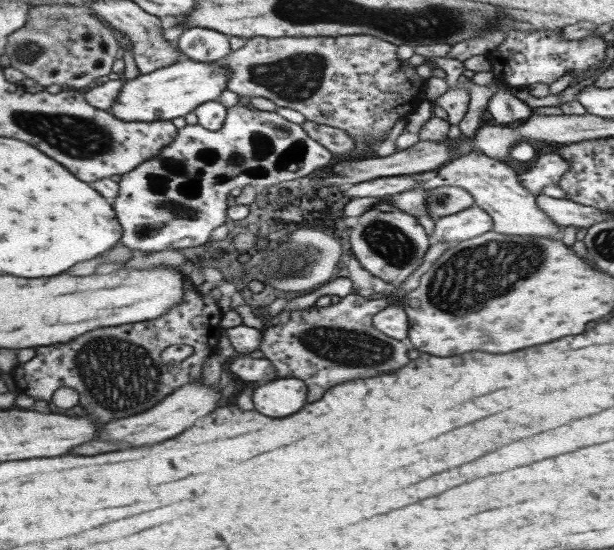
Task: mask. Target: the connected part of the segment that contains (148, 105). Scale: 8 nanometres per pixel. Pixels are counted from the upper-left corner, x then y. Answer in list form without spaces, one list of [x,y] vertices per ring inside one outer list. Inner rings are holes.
[[[183,55],[181,60],[169,67],[125,79],[109,113],[121,121],[163,121],[183,117],[201,104],[216,101],[227,89],[227,80],[229,73],[216,62],[199,62]]]

